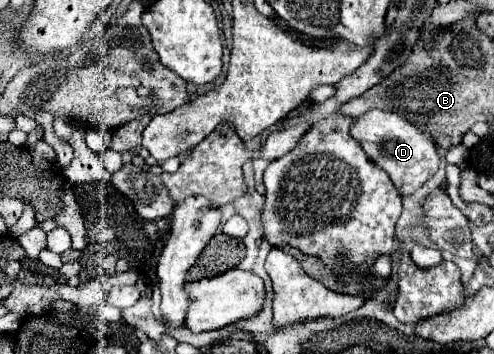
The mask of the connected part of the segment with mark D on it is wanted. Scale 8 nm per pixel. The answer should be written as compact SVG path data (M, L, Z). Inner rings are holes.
M365 112L353 124L351 134L361 142L367 156L391 176L399 194L411 194L413 190L421 188L439 168L439 154L431 136L395 112Z

